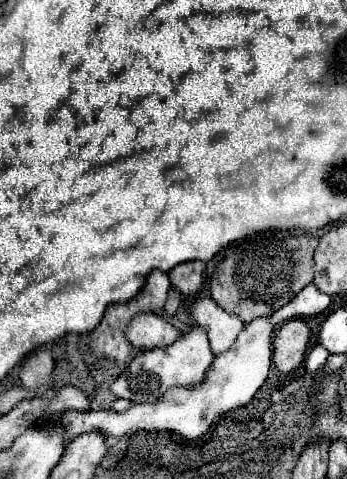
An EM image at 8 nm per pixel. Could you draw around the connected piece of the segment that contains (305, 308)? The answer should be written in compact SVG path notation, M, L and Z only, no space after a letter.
M308 284L304 290L298 292L298 296L292 302L288 302L284 308L272 314L272 322L280 324L292 318L308 318L324 312L328 304L330 304L330 296L314 288L314 284Z

